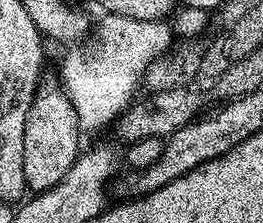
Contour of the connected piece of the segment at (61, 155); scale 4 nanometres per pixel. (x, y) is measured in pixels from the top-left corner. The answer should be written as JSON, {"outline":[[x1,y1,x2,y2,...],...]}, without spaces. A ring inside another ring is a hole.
{"outline":[[42,75,27,114,27,126,23,130,23,178,30,193,51,190,51,186,58,184,63,174,71,170,82,147,81,137,83,132,78,127,75,106,60,79,56,75]]}

